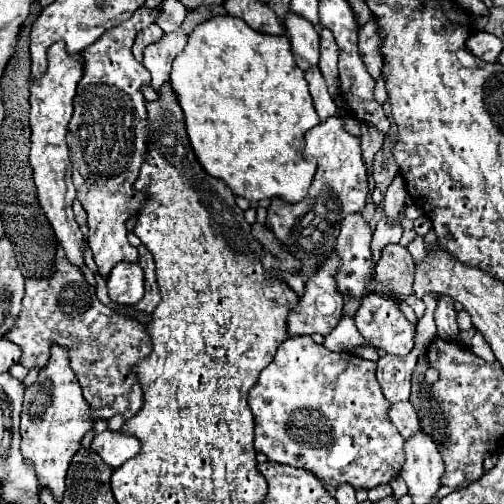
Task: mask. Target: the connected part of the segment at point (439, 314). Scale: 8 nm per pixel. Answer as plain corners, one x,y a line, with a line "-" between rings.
441,297
441,301
437,303
437,309
435,309
435,323
437,323
437,337
441,337
445,341
457,339
459,327
457,327
457,313
453,307
453,299

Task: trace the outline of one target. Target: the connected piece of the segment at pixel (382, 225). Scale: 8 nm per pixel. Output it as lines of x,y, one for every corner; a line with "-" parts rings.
381,219
377,223
377,229
373,233
373,243
371,243
371,251
373,251
373,265
375,261
379,259
379,251
389,245
389,243
399,243
403,231
401,231
401,225
399,221
395,225
391,225
387,219

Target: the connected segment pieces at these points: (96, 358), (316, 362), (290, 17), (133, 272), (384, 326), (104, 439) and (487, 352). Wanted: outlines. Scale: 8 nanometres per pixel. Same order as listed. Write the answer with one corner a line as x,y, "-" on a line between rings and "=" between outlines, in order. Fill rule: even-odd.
57,245
53,269
51,277
25,279
21,313
5,339
21,347
23,355
19,363
29,371
43,369
47,365
53,343
65,347
69,351
69,367
75,371
83,397
91,407
91,419
109,421
111,417
121,415
123,421
129,421
141,409
143,401
137,375
131,367
151,353
145,325
105,307
97,299
95,287
83,277
81,269
65,257
61,245
=
301,335
301,337
289,337
285,339
279,349
275,359
269,363
269,367
259,375
255,387
249,391
247,401
249,407
253,411
255,417
255,451
267,455
269,461
273,463
281,463
281,465
289,465
289,467
299,467
305,469
309,473
313,473
323,485
331,485
331,487
339,487
341,483
349,483
353,489
373,489
375,485
381,483
389,483
393,477
399,475
401,467
403,467
403,459
405,459
405,451
403,451
403,437
395,431
395,425
389,419
389,409
391,403
385,399
377,379
375,379
375,369
377,365
373,361
365,361
353,353
333,353
329,349
325,349
323,345
317,345
309,335
=
287,11
283,25
285,25
287,37
291,41
291,51
293,51
295,63
303,71
307,71
311,65
317,65
319,63
319,33
317,33
317,29
307,19
303,19
301,15
291,13
291,11
=
119,263
107,279
109,299
119,305
135,305
143,293
143,269
137,263
=
371,293
363,297
359,311
355,313
355,325
359,333
377,349
385,349
391,355
407,355
415,347
415,325
405,319
399,305
389,295
=
103,431
93,437
91,441
91,451
95,451
105,465
109,467
119,467
127,459
131,459
139,451
141,443
135,441
131,435
123,435
121,431
=
476,332
474,337
471,338
468,348
472,353
475,353
475,355
488,363
493,363
496,360
492,349
479,332

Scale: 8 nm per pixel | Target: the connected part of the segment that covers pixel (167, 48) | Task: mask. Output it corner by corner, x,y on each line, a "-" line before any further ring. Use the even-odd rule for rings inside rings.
177,29
173,33
165,33
159,41
151,43
145,47
145,59
143,65
149,69
153,81
151,87
159,91
159,87
169,79
171,73
171,63
179,51
183,51
187,43
187,33
183,29

